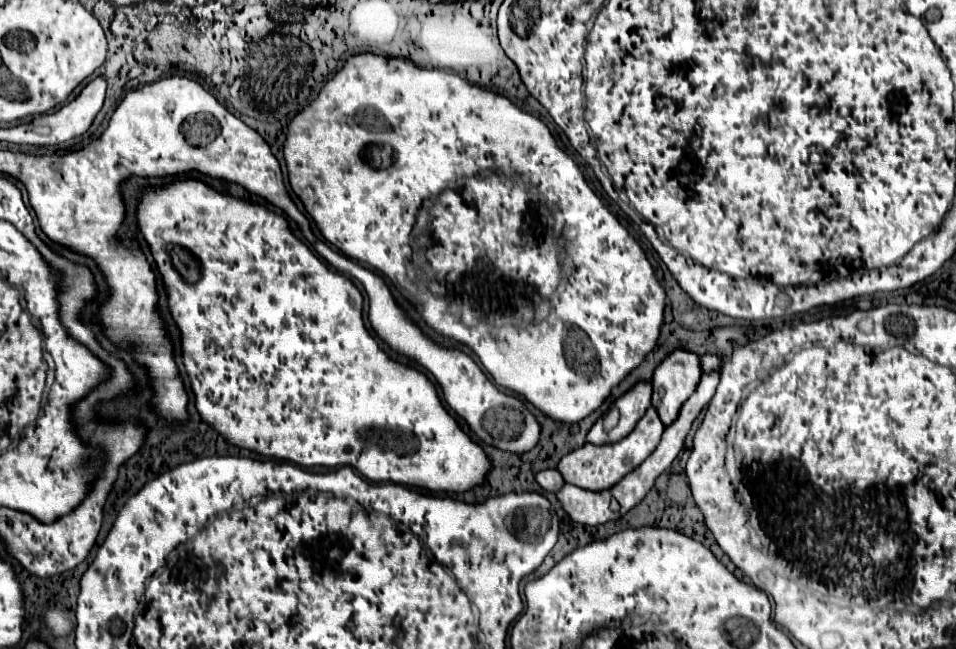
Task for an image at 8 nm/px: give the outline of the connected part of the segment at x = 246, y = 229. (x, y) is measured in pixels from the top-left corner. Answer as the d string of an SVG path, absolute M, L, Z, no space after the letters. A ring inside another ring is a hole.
M187 178L187 180L175 180L171 184L165 184L163 188L145 190L143 200L139 202L137 220L139 220L139 230L141 230L143 238L151 246L151 254L157 262L159 272L163 274L163 280L177 280L177 282L165 282L165 286L167 286L171 316L177 322L177 326L181 328L181 336L183 336L183 356L181 358L183 358L185 370L191 378L191 388L195 392L195 406L197 406L201 418L207 424L211 424L221 436L225 436L231 444L259 452L263 456L287 458L301 466L327 466L327 468L353 466L365 478L369 478L373 482L395 482L395 484L427 488L433 492L465 492L485 480L485 474L489 472L491 464L489 464L483 448L479 444L475 444L459 428L459 424L447 414L447 410L441 406L441 400L437 396L433 382L423 372L415 372L411 366L403 366L403 364L391 360L389 356L385 356L385 352L379 348L377 340L367 332L367 328L363 324L363 316L361 316L363 296L357 290L357 286L343 274L331 270L299 238L295 238L295 234L291 232L291 228L283 216L279 216L259 204L251 204L251 202L245 202L245 200L239 200L239 198L233 198L227 194L219 194L201 180ZM169 244L181 246L181 250L189 250L195 258L171 258ZM305 440L309 444L309 454L301 456L301 452L305 452Z

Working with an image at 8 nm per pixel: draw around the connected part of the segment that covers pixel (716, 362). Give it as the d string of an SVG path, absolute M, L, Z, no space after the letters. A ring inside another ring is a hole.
M705 354L701 356L701 372L709 372L709 370L721 370L721 366L725 364L725 358L719 354Z

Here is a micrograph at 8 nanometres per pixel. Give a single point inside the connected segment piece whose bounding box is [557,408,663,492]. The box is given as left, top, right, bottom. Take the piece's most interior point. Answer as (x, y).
(594, 468)

